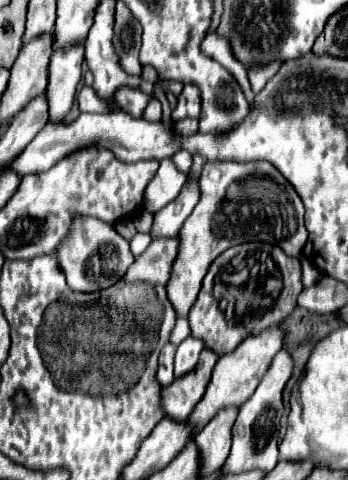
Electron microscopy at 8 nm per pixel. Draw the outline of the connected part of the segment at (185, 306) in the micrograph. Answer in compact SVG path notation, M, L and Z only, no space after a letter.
M206 162L200 176L200 190L200 202L180 230L180 250L166 286L178 316L188 314L210 264L224 250L244 242L268 242L298 258L308 238L304 228L304 204L290 182L270 162Z

